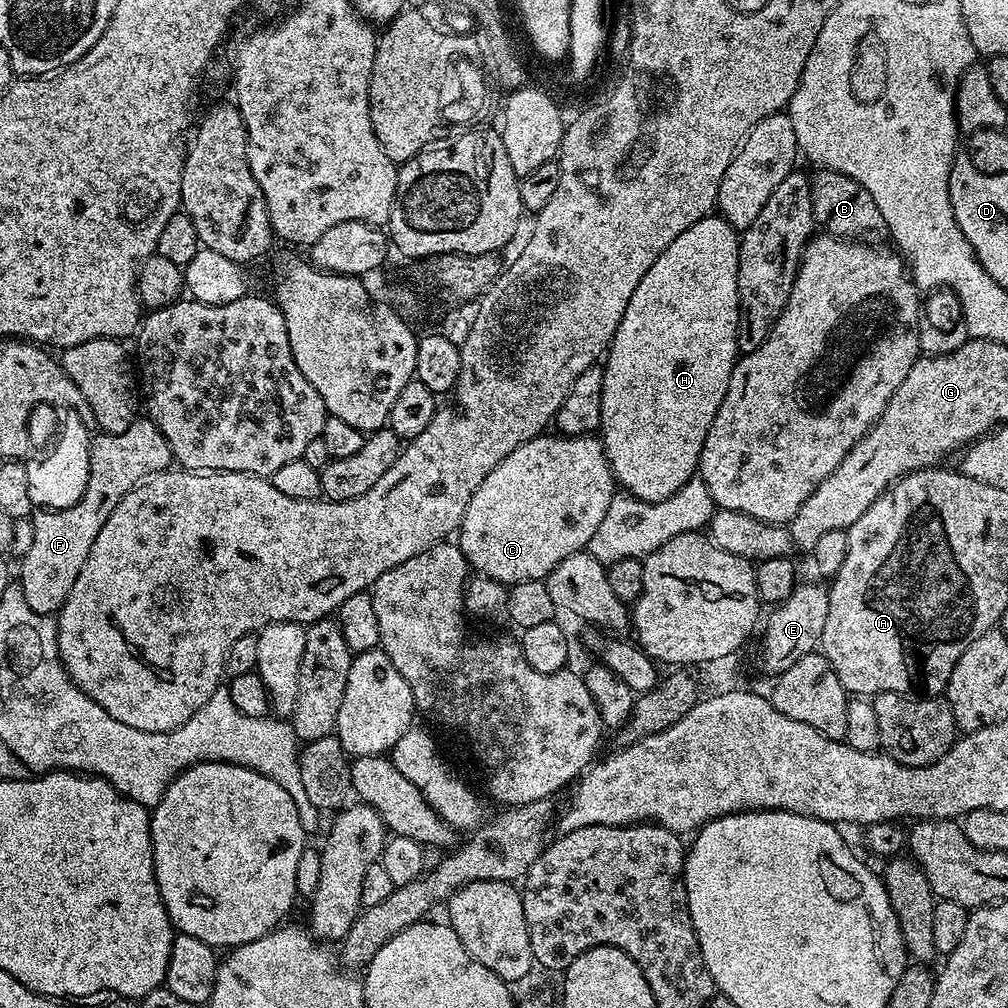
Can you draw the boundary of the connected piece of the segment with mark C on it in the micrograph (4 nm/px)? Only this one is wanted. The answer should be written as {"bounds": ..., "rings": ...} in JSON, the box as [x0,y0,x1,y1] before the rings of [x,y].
{"bounds":[458,434,618,586],"rings":[[[541,434],[533,440],[518,445],[474,490],[460,519],[458,543],[473,573],[490,578],[494,582],[511,586],[531,580],[547,581],[560,563],[570,554],[587,549],[594,530],[602,523],[618,485],[612,474],[612,467],[604,453],[604,445],[595,435],[566,436]]]}

